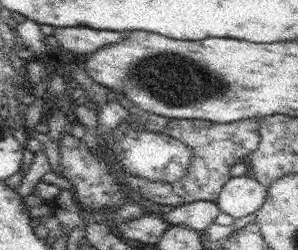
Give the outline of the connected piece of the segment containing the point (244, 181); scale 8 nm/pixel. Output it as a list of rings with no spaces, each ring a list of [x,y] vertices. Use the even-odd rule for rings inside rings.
[[[248,176],[231,177],[221,189],[217,204],[222,212],[231,215],[234,220],[256,213],[267,198],[268,187],[256,178]]]

